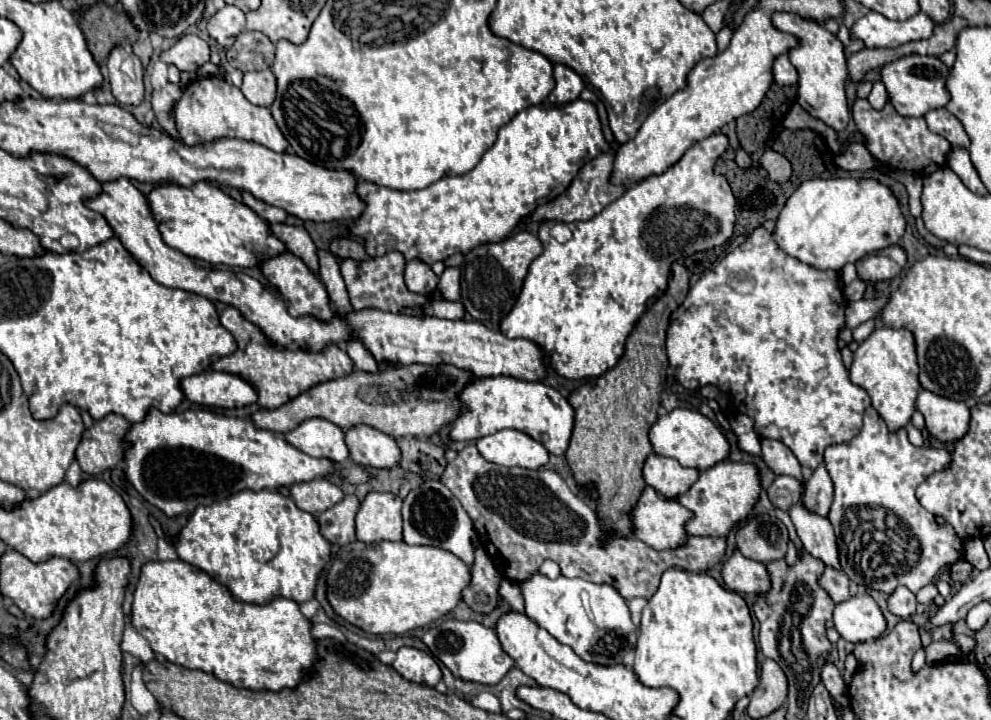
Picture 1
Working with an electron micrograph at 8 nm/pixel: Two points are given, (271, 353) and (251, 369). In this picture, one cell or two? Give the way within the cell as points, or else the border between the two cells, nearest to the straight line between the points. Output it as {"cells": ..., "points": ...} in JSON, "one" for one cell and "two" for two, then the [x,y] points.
{"cells":"one","points":[[266,367]]}

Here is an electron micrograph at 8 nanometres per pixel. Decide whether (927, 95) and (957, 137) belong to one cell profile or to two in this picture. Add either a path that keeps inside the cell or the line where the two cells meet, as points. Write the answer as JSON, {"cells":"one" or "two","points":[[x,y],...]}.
{"cells":"two","points":[[924,117],[924,115],[926,115],[928,111],[946,108]]}

